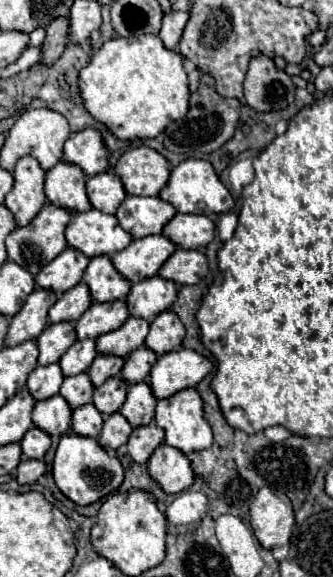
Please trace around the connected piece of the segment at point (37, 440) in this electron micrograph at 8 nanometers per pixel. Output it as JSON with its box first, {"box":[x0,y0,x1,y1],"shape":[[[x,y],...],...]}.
{"box":[20,426,52,458],"shape":[[[36,426],[30,428],[26,432],[26,436],[22,438],[22,442],[20,442],[24,456],[28,456],[28,458],[44,458],[50,444],[52,444],[50,436],[46,432],[42,432],[40,428],[36,428]]]}

